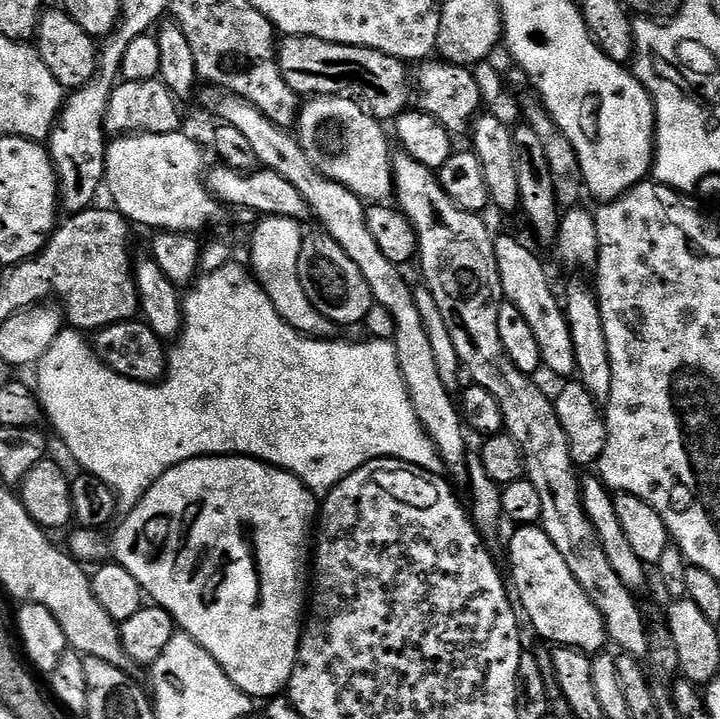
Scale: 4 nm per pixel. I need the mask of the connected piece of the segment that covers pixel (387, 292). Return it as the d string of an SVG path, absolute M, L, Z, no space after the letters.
M204 86L199 89L200 104L212 116L217 116L220 124L229 124L238 130L254 149L254 158L260 168L274 170L274 174L282 174L286 182L294 185L294 190L302 194L312 211L315 223L320 223L323 235L330 237L342 250L346 250L350 262L362 270L362 278L366 278L366 286L370 286L372 298L375 303L386 306L390 318L394 320L394 338L392 343L396 345L398 354L398 366L402 370L402 378L406 384L406 390L410 394L410 402L414 406L414 414L418 414L418 422L426 430L426 434L432 442L443 467L450 470L456 476L463 477L466 472L466 459L464 451L468 444L464 441L466 425L462 419L462 413L454 399L453 393L442 386L442 377L438 375L438 366L434 359L434 353L430 346L430 338L426 335L426 326L422 326L422 314L418 314L416 294L413 285L408 285L408 280L403 276L401 269L378 250L370 230L366 227L364 210L365 201L354 195L346 186L326 178L306 158L299 140L287 128L279 128L262 110L258 110L250 102L246 102L241 96L234 96L220 91L218 88Z

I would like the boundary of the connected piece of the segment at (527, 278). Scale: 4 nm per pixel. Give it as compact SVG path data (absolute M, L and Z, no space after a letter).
M497 235L494 240L494 254L498 258L498 274L502 278L502 290L507 303L518 306L538 342L540 363L556 376L571 377L576 371L574 362L574 342L570 342L570 330L564 317L561 301L556 301L552 284L544 264L523 244L512 236Z

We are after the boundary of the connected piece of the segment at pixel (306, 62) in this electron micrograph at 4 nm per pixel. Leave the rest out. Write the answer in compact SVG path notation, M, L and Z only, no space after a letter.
M284 36L276 49L276 62L280 67L282 78L290 90L294 90L297 97L311 98L314 96L339 96L341 94L364 105L365 110L375 120L381 122L395 121L401 112L410 104L410 72L407 72L405 61L386 55L385 52L346 46L345 44L331 44L322 38L309 36Z

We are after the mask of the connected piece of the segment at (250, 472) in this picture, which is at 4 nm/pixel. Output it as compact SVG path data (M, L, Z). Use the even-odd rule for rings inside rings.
M199 456L166 470L166 474L162 474L162 478L158 478L158 482L150 486L147 494L132 508L127 509L125 516L128 517L124 521L121 519L111 529L111 559L130 570L130 574L134 574L134 579L138 581L138 586L142 586L145 597L155 607L165 608L171 614L177 629L201 644L218 662L218 666L222 666L226 678L230 678L230 682L234 682L238 690L252 697L253 701L267 702L287 689L300 649L302 621L306 616L306 569L310 564L310 525L314 520L312 503L314 497L302 481L281 468L273 468L272 465L254 460L251 456Z

